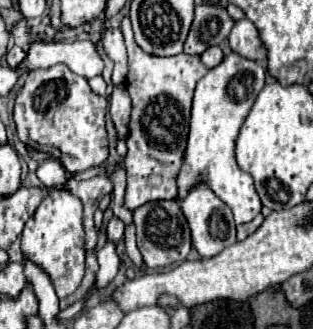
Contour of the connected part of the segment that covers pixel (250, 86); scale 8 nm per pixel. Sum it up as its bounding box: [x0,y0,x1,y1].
[177,52,265,224]

